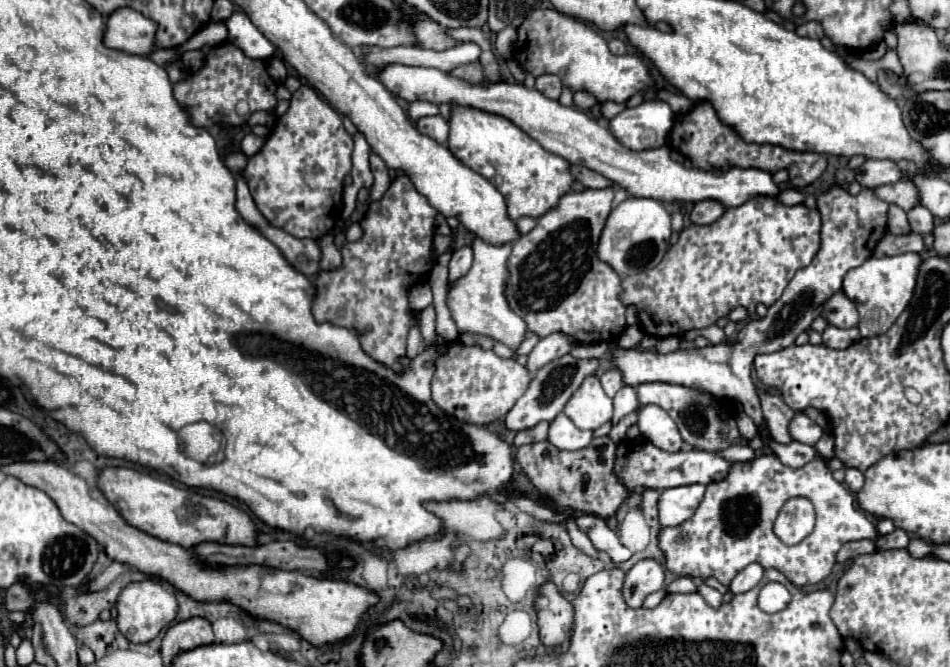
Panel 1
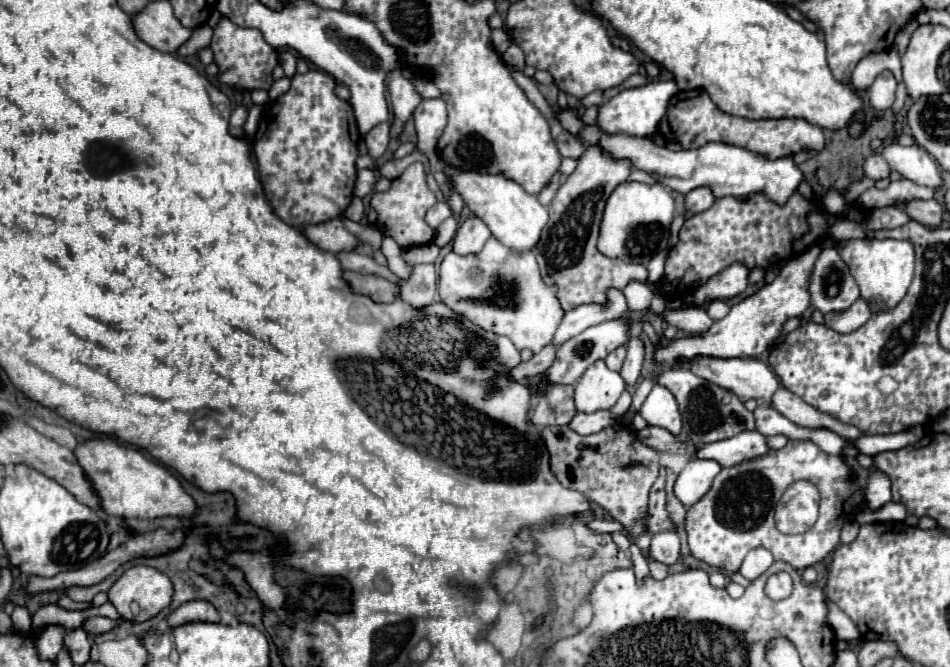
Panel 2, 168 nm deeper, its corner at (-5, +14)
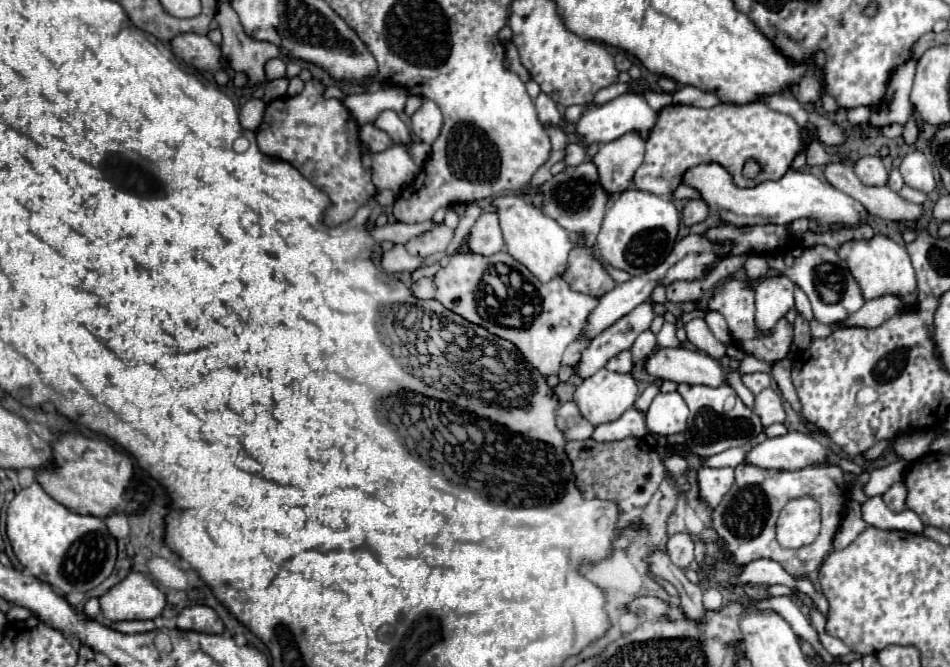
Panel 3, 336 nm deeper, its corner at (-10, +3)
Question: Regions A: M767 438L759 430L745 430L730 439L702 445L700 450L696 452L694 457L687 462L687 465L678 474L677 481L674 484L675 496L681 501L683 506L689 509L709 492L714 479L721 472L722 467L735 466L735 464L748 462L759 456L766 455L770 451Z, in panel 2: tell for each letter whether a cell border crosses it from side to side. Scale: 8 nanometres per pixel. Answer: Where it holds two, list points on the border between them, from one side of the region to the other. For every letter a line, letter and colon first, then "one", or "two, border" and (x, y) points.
A: two, border (694, 457), (714, 459), (722, 466)

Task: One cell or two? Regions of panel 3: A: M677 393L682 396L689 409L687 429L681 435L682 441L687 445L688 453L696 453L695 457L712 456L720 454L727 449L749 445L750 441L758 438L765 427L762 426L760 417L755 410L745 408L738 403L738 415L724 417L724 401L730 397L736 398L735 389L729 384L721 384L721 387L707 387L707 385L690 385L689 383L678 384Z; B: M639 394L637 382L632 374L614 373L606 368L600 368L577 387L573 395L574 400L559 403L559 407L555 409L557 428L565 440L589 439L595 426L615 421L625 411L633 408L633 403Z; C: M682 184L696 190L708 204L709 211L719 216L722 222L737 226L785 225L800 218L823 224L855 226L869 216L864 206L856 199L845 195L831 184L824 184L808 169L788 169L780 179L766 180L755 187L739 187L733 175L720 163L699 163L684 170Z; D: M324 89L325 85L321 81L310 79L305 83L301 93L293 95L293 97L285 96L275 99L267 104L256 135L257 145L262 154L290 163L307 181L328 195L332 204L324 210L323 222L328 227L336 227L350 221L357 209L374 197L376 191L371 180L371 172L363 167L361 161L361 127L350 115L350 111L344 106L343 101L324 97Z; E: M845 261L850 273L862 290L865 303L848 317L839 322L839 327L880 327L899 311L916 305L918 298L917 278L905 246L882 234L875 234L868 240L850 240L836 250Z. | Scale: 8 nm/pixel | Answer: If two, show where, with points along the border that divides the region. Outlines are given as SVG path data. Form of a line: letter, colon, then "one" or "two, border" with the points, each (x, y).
A: one
B: two, border (573, 400), (579, 412), (595, 425)
C: one
D: one
E: two, border (865, 300), (884, 294), (891, 294), (900, 300), (904, 308)

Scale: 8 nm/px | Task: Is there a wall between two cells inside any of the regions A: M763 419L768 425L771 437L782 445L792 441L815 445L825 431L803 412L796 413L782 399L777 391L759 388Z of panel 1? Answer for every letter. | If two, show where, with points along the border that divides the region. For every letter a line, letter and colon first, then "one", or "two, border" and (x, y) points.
A: two, border (797, 413), (788, 425), (789, 435), (793, 440)

